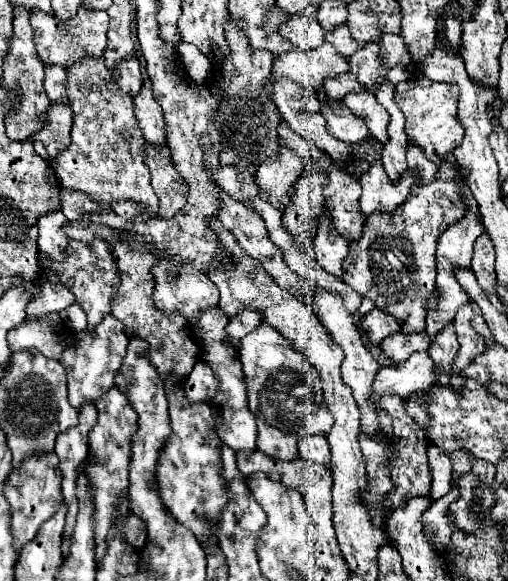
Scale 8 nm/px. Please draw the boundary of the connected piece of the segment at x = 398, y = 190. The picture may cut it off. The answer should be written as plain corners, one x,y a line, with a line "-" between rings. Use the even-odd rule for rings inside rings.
376,161
368,173
360,177
362,185
362,197
360,197
360,209
364,217
370,217
376,211
390,213
394,211
410,193
410,187
416,183
414,175
410,171
402,173
402,179
398,183
390,183
388,175
380,161

